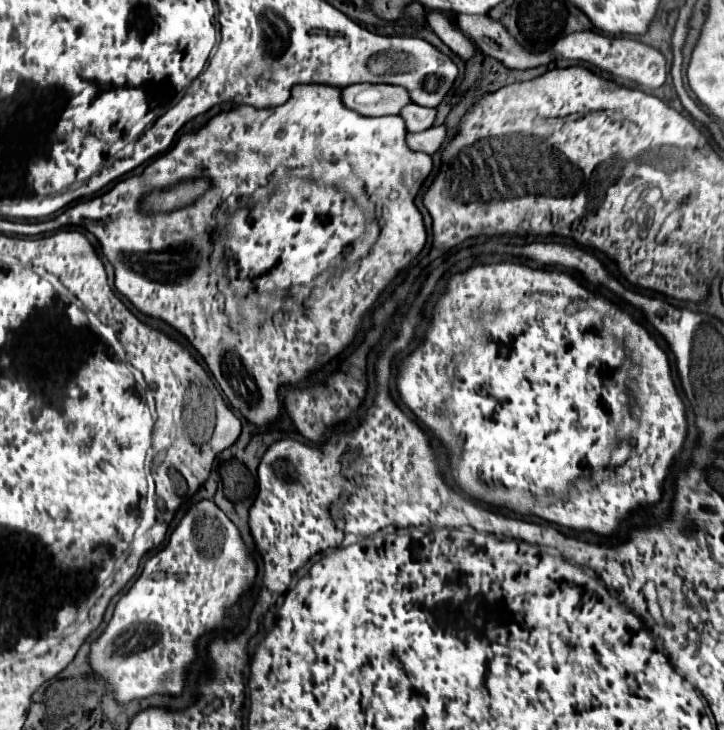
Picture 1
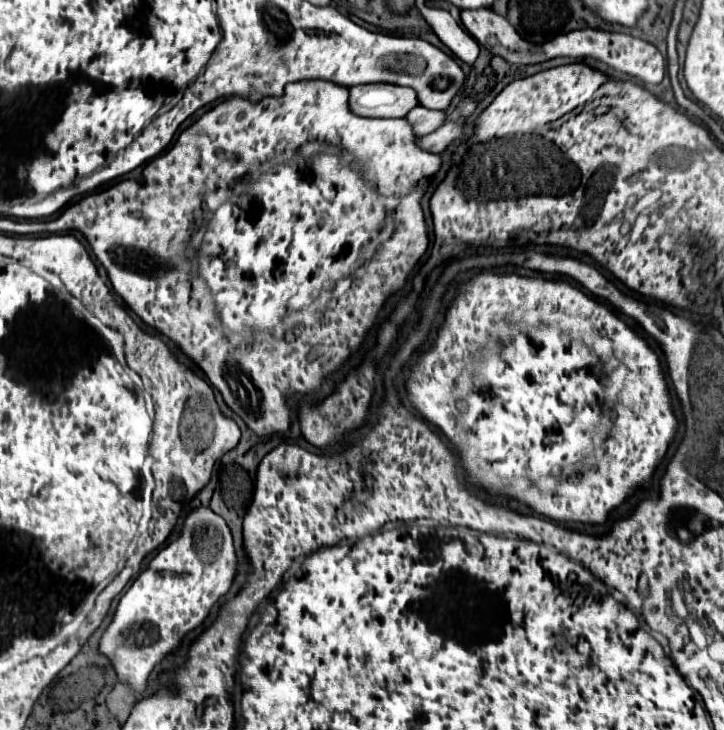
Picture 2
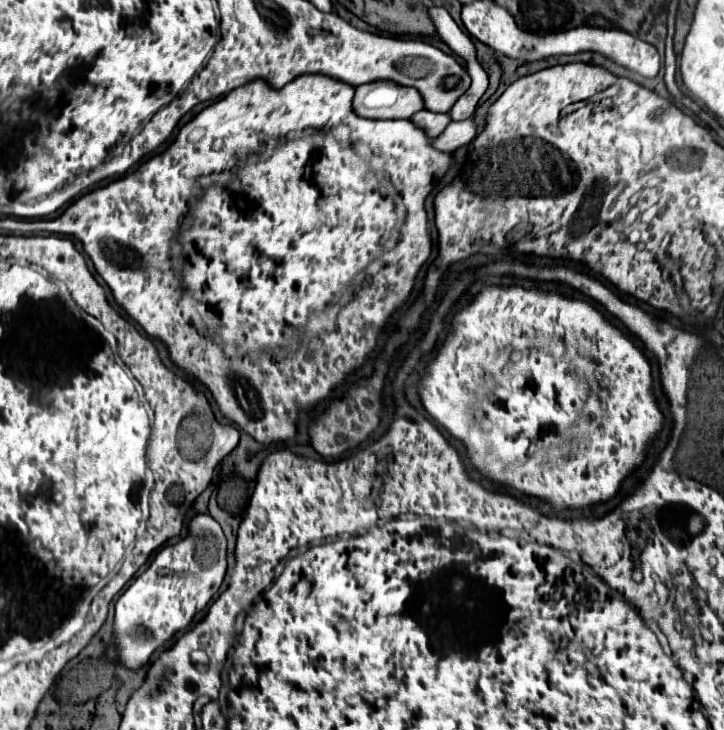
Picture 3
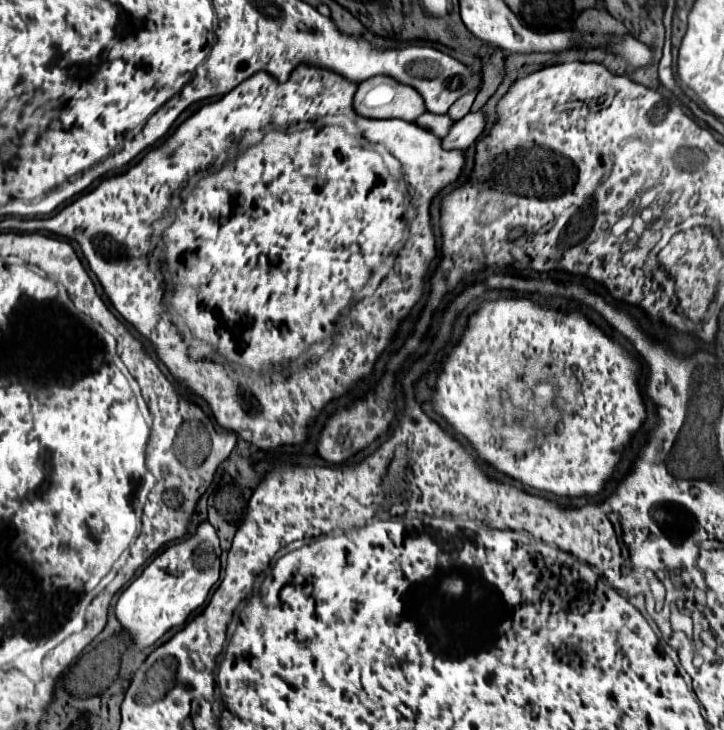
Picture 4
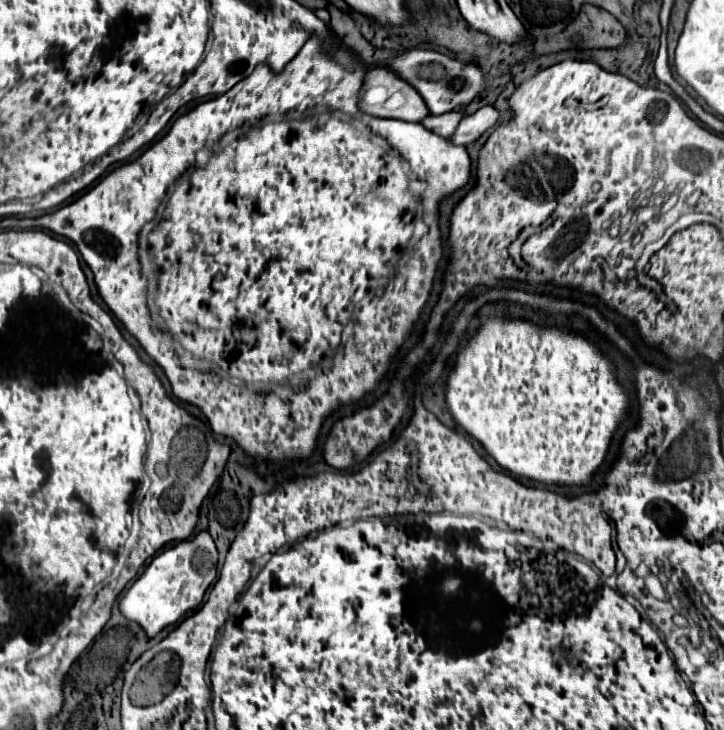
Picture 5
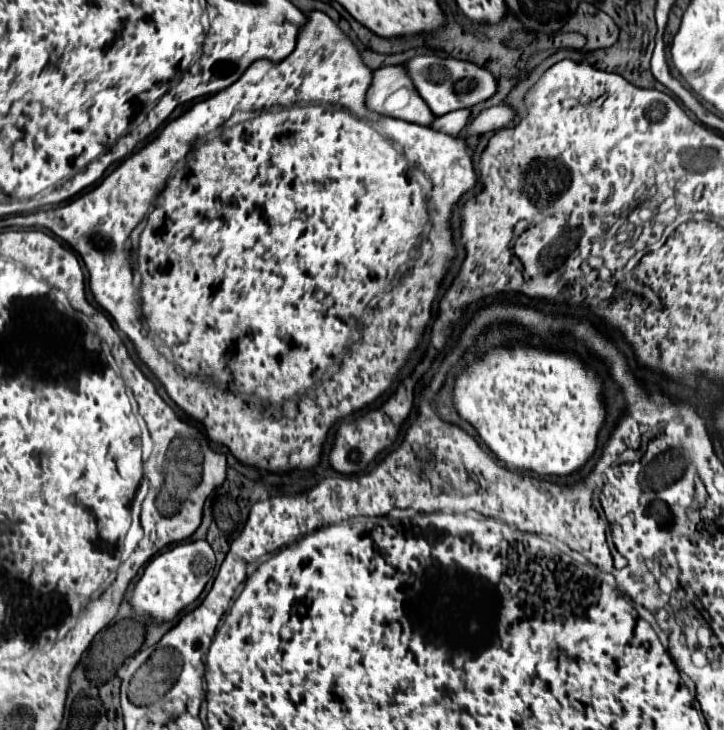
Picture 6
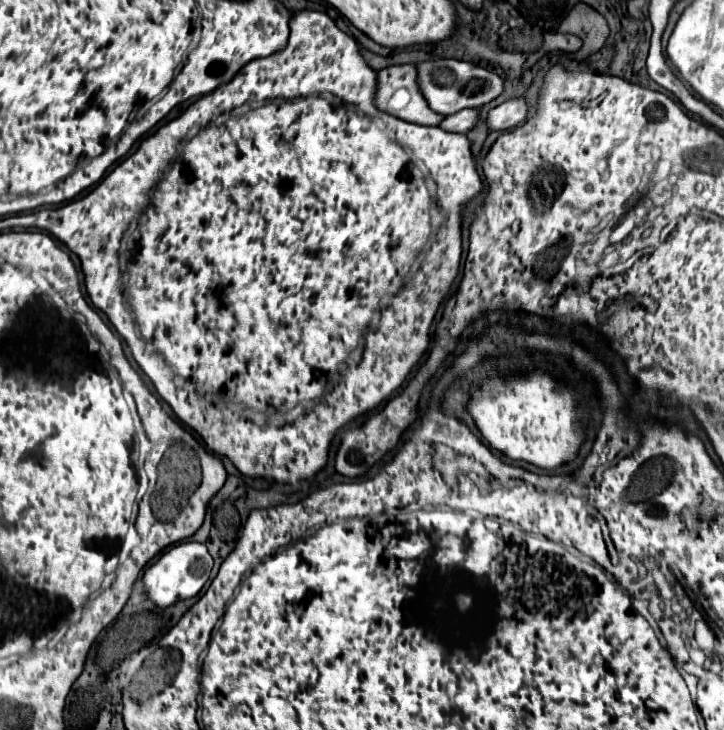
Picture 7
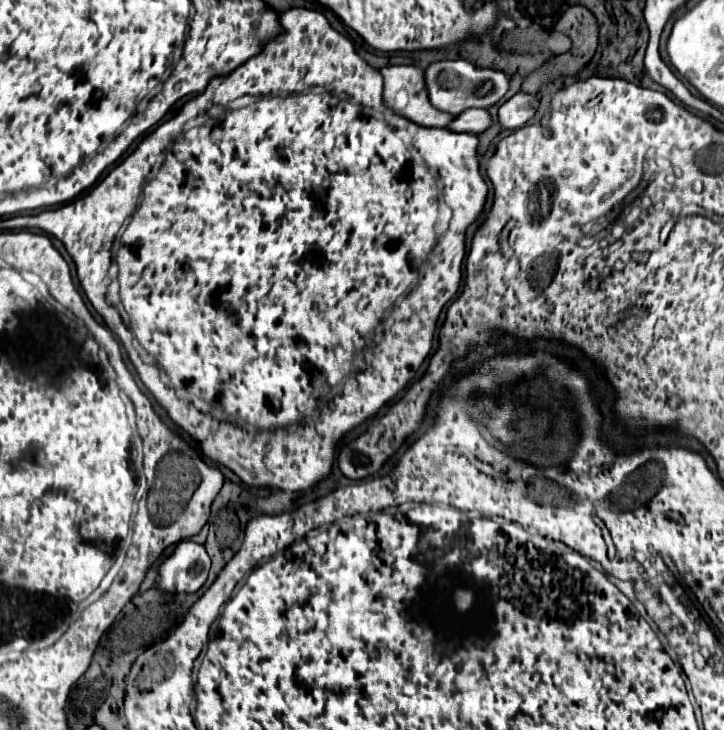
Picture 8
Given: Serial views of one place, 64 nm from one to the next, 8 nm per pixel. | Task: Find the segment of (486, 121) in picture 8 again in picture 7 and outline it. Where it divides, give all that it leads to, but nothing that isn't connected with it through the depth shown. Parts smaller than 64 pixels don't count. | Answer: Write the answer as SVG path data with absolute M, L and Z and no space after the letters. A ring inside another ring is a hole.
M468 108L468 110L460 110L456 114L450 114L444 118L444 122L440 124L442 130L446 132L468 132L472 130L480 120L480 112L476 108Z

